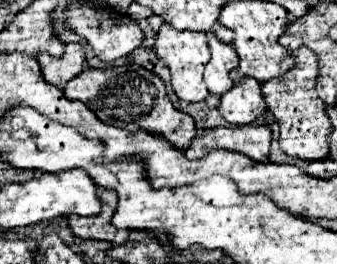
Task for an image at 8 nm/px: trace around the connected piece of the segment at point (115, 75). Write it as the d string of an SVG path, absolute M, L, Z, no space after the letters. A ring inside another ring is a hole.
M136 64L110 66L104 70L86 68L82 74L86 76L78 76L66 84L64 94L70 100L82 100L104 124L126 128L132 132L140 128L146 130L148 134L158 134L178 150L186 150L190 146L192 138L196 136L194 120L192 116L176 110L170 104L162 78L158 78L146 68L138 68ZM78 84L88 84L88 86L82 88L82 92L78 94Z

